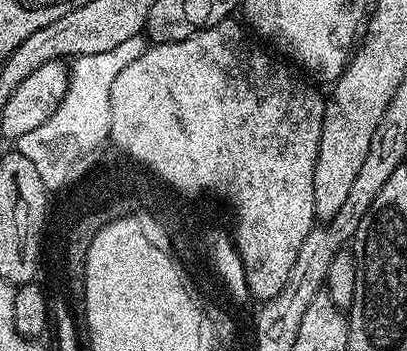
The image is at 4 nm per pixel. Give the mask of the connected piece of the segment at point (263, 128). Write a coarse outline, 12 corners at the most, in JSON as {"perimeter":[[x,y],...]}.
{"perimeter":[[230,17],[146,46],[109,134],[220,181],[250,296],[315,226],[325,99]]}

